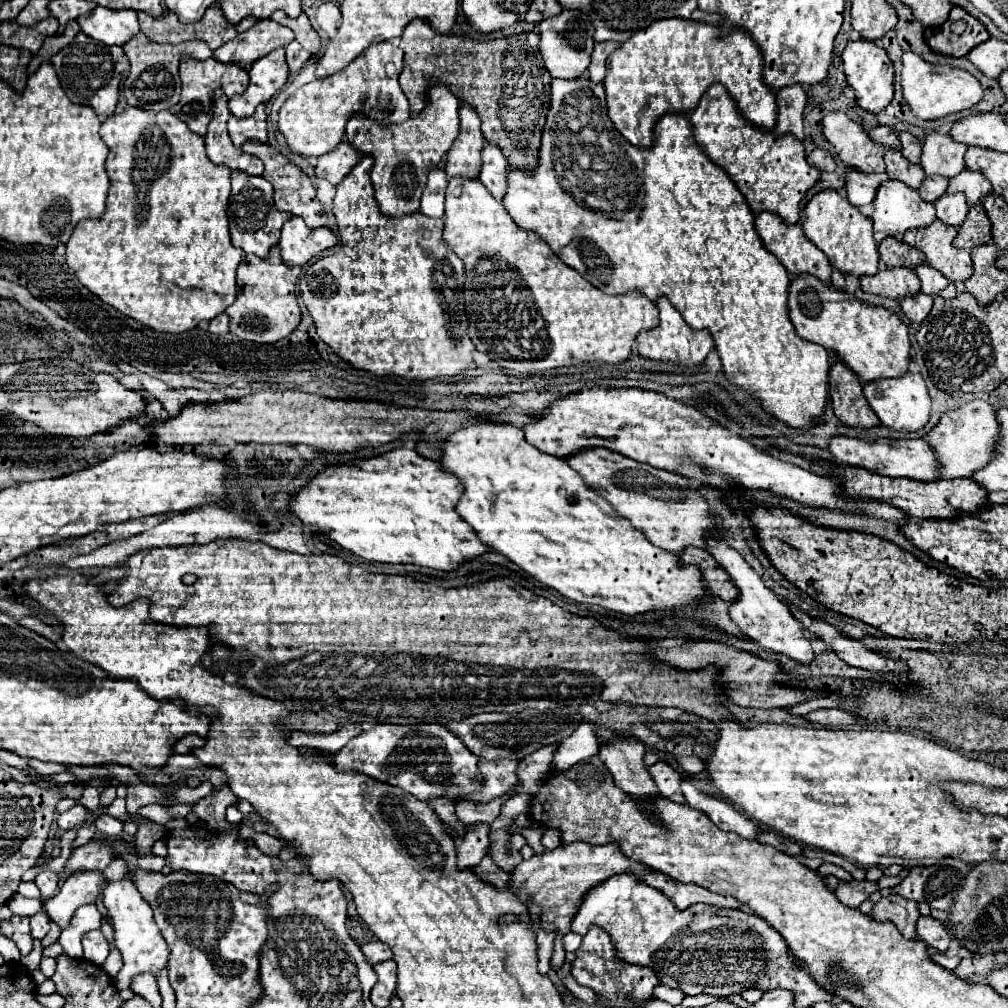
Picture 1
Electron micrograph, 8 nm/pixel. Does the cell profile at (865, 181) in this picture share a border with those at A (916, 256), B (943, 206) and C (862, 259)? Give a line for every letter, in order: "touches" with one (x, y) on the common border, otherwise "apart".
A: apart
B: apart
C: touches (849, 200)

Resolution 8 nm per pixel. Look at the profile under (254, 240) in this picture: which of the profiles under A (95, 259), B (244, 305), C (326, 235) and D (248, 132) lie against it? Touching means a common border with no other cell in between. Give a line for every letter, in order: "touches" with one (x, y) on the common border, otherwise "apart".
A: touches (227, 217)
B: touches (260, 257)
C: touches (281, 228)
D: apart

